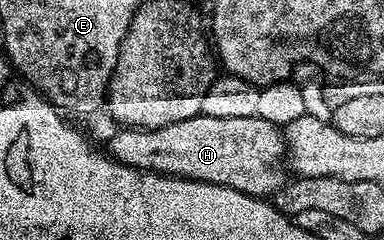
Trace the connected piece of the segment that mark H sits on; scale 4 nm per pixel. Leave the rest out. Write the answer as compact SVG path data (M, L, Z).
M200 113L191 120L179 120L163 128L144 130L127 126L111 134L108 135L108 157L136 170L230 186L263 199L283 188L287 181L287 151L282 127L257 116L220 117Z

